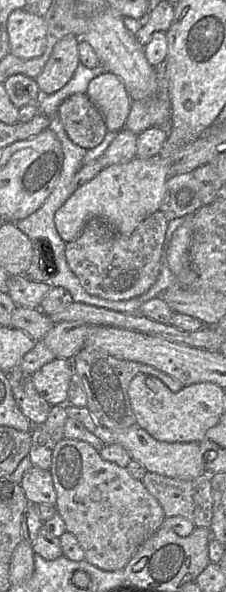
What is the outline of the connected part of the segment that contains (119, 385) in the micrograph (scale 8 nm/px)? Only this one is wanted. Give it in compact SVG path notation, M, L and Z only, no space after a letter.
M83 347L72 359L73 370L81 379L86 398L86 408L101 429L124 430L136 424L136 418L128 396L128 387L139 373L152 375L159 378L172 392L178 392L183 385L170 375L154 368L153 366L120 360L109 354Z

